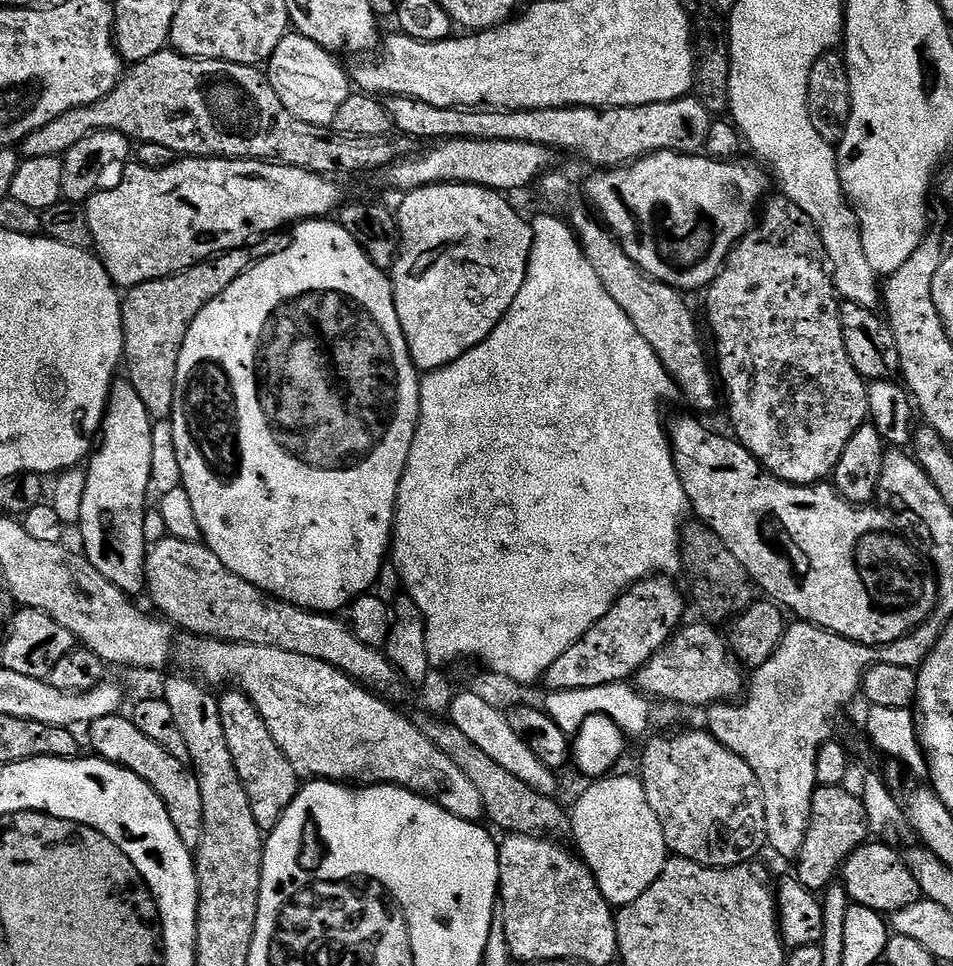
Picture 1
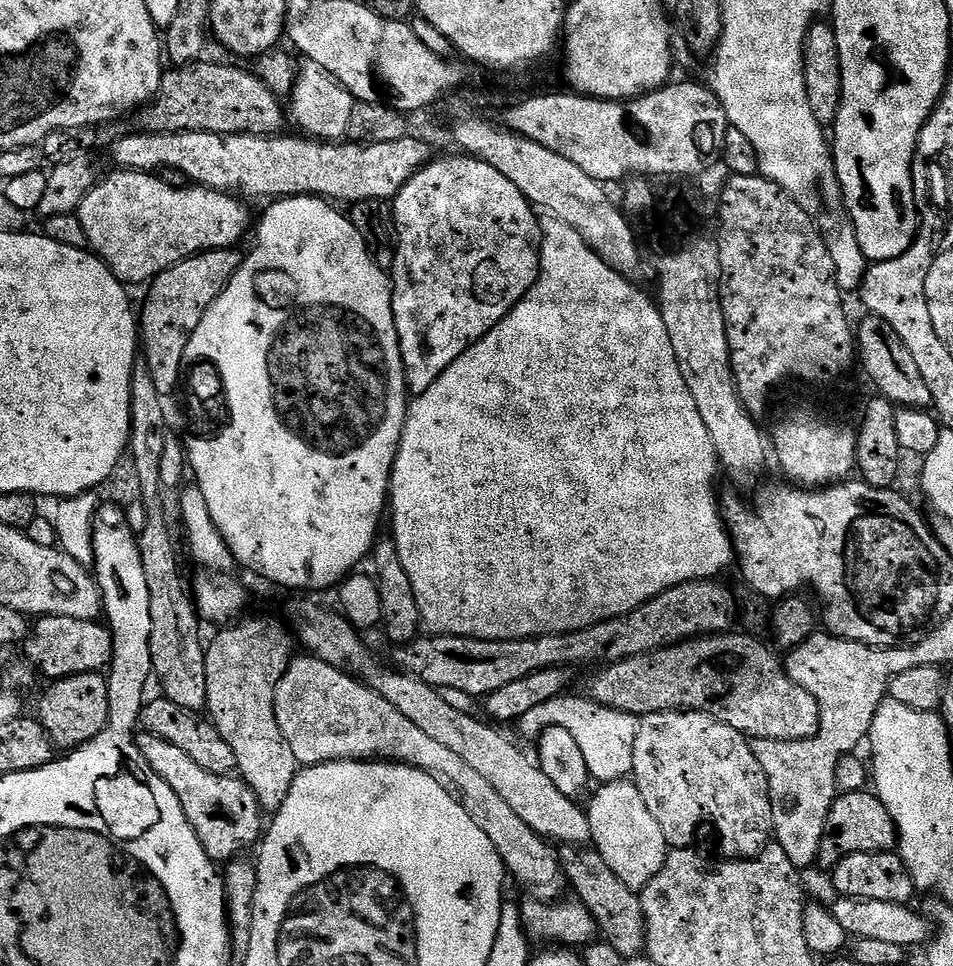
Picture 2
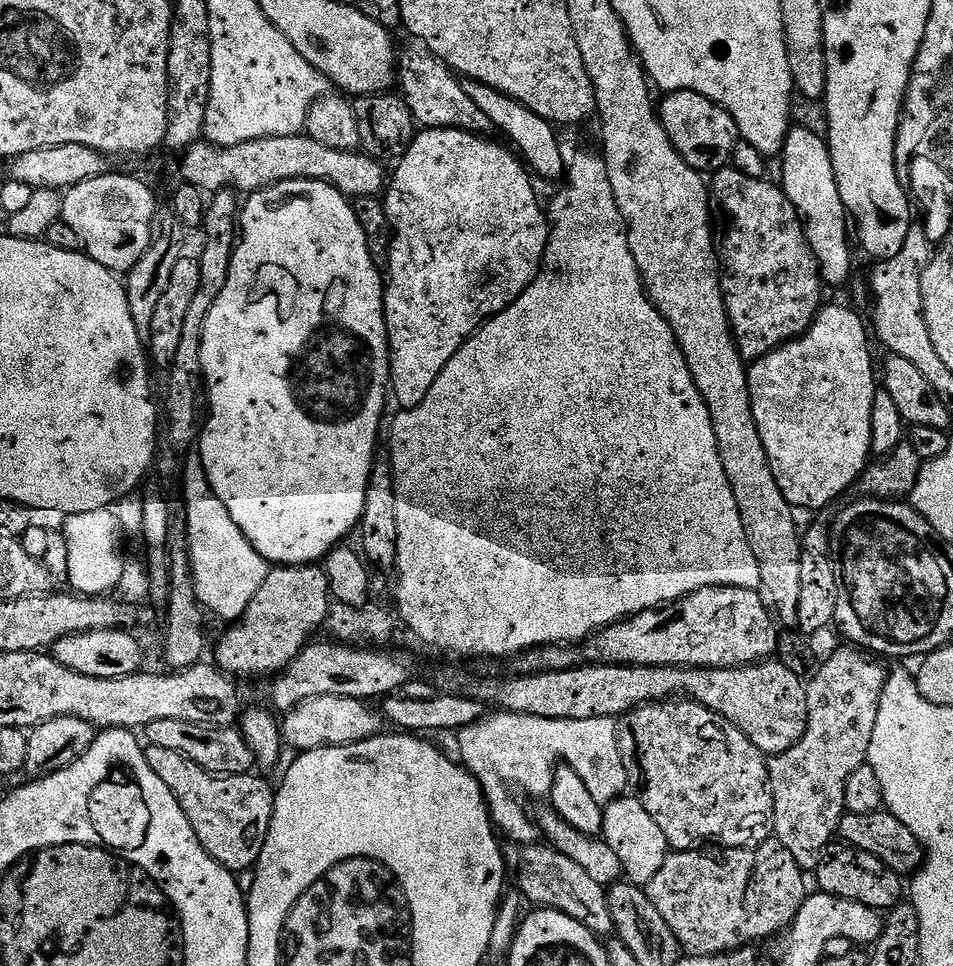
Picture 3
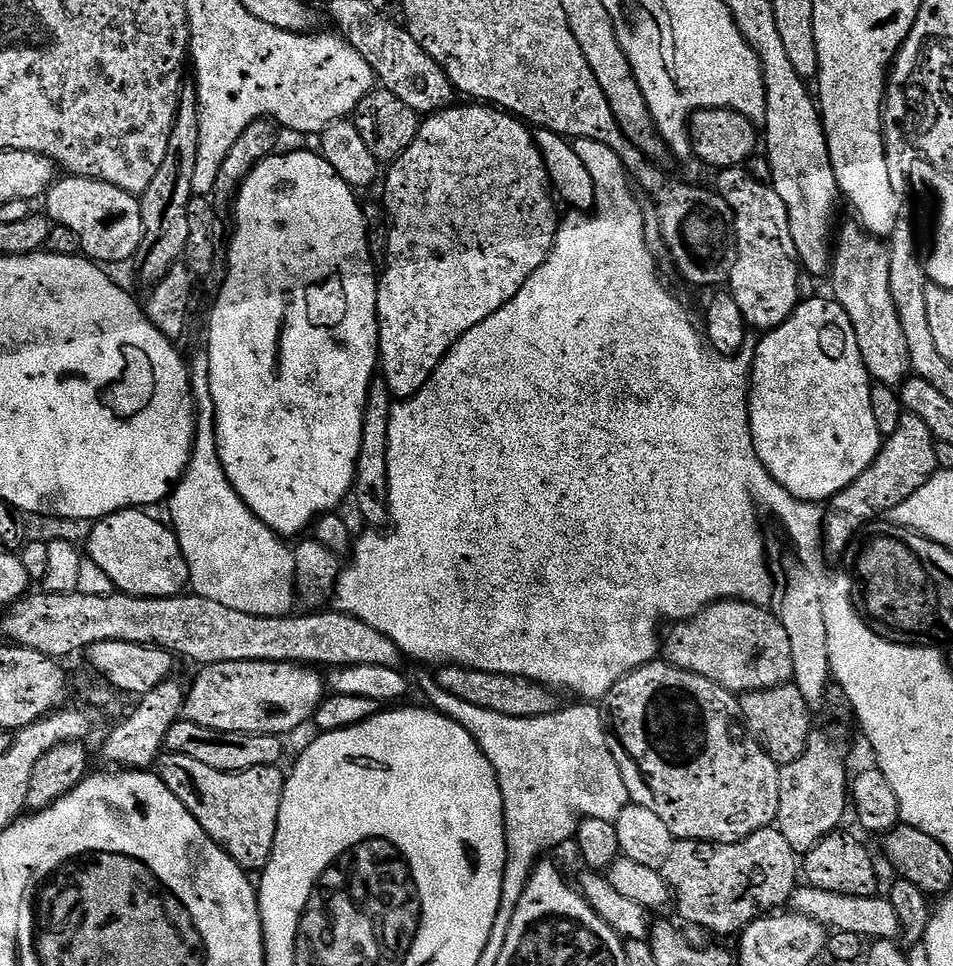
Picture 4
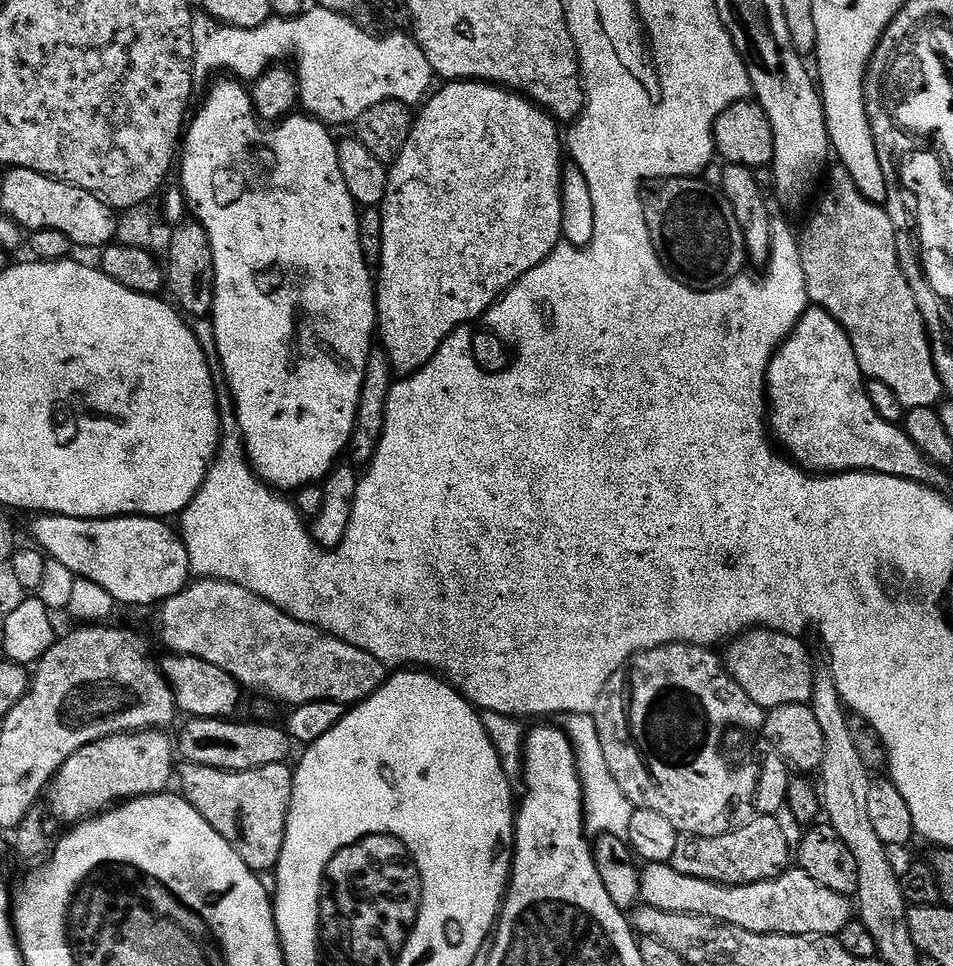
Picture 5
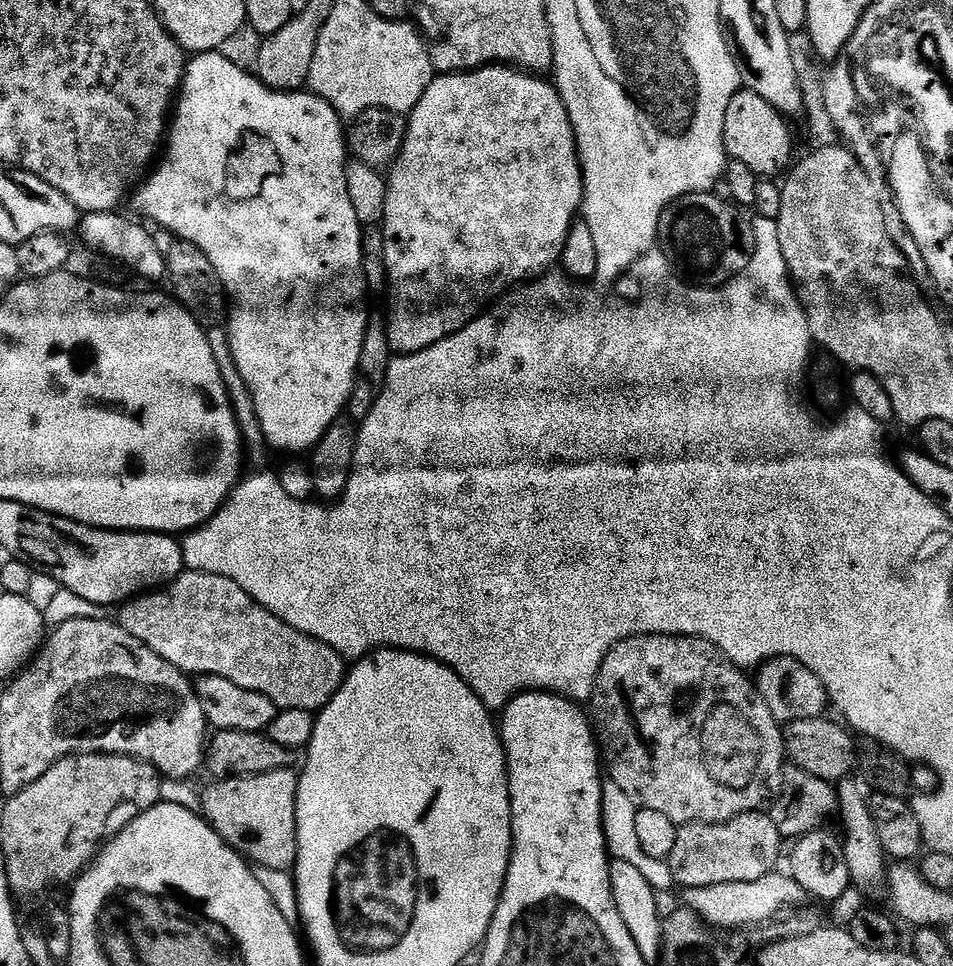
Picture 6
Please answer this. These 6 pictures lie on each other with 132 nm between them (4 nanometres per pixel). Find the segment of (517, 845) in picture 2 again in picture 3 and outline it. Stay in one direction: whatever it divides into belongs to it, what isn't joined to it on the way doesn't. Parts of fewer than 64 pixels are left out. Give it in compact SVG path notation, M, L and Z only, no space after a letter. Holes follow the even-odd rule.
M319 696L302 702L282 720L282 735L289 749L309 752L315 748L333 748L381 735L386 720L371 703L345 696ZM537 842L525 847L520 856L520 885L518 890L525 901L536 908L553 908L586 926L595 936L613 935L612 914L605 885L594 882L574 858L566 858L557 848Z

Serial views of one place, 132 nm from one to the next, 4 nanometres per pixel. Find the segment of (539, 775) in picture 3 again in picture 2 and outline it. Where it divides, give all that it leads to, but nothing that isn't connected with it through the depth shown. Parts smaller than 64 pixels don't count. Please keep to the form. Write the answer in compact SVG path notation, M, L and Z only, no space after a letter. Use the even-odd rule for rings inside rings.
M565 694L559 700L534 706L534 710L530 710L519 720L518 728L532 738L539 737L545 728L565 728L578 742L582 758L586 758L589 777L593 781L611 782L625 779L631 773L634 762L637 717L584 700L575 700L571 694Z

